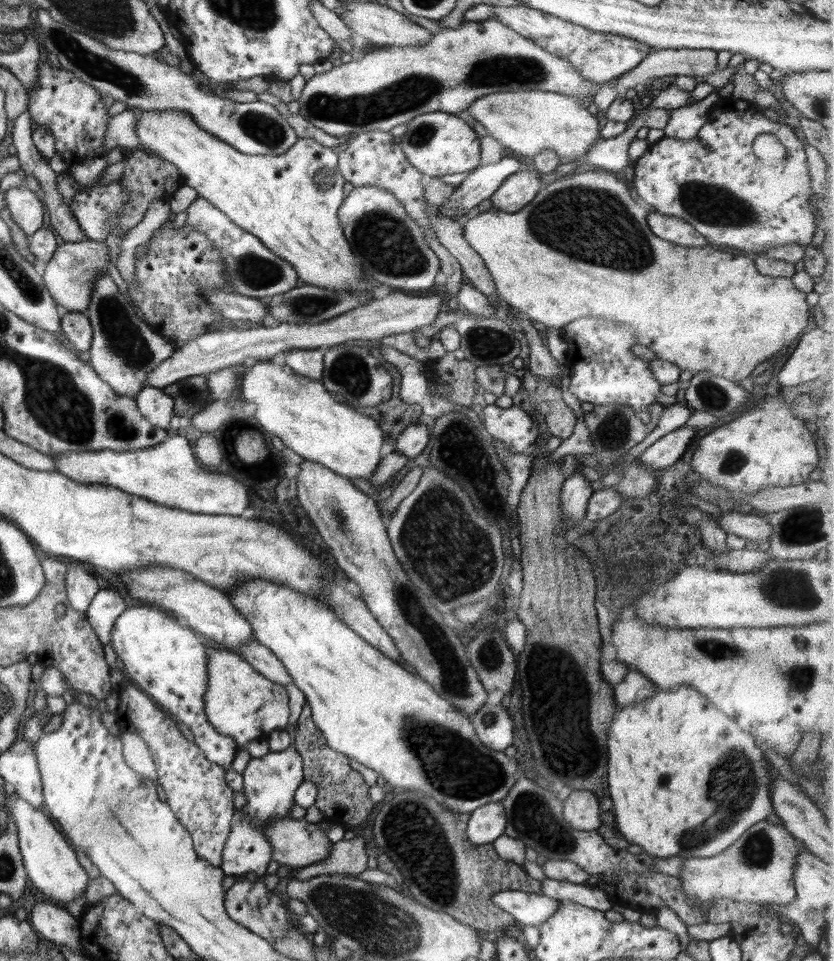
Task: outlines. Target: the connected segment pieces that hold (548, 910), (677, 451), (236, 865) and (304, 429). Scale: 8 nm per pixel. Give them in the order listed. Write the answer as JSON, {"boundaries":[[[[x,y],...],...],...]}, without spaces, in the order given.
{"boundaries":[[[[522,891],[498,892],[491,898],[496,907],[511,914],[520,926],[539,927],[560,908],[561,903],[544,896],[541,892],[538,894]]],[[[685,425],[668,432],[642,452],[638,457],[639,462],[649,468],[665,469],[682,456],[695,434],[696,429],[687,428]]],[[[292,744],[286,750],[269,752],[262,758],[252,758],[241,776],[243,777],[243,793],[248,803],[242,809],[236,810],[219,867],[225,876],[236,878],[248,872],[262,876],[267,874],[266,868],[273,859],[272,845],[264,834],[263,828],[274,819],[290,816],[290,808],[295,804],[296,789],[305,781],[302,758],[295,749],[295,745]]],[[[271,360],[242,368],[239,377],[241,398],[253,418],[260,422],[260,428],[276,434],[286,447],[305,460],[319,462],[350,479],[362,477],[369,480],[386,450],[382,429],[374,418],[341,403],[321,381],[310,380],[296,374],[289,366]]]]}

